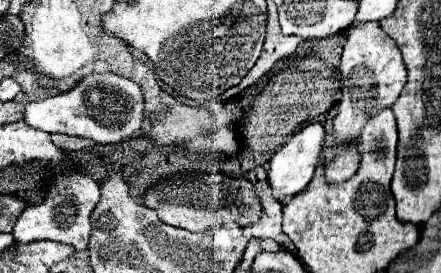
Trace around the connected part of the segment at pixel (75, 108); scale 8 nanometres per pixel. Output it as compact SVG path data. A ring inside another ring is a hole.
M93 73L81 79L71 91L29 103L25 109L25 121L47 133L83 137L99 145L117 145L139 133L143 109L143 93L137 83L115 73Z

